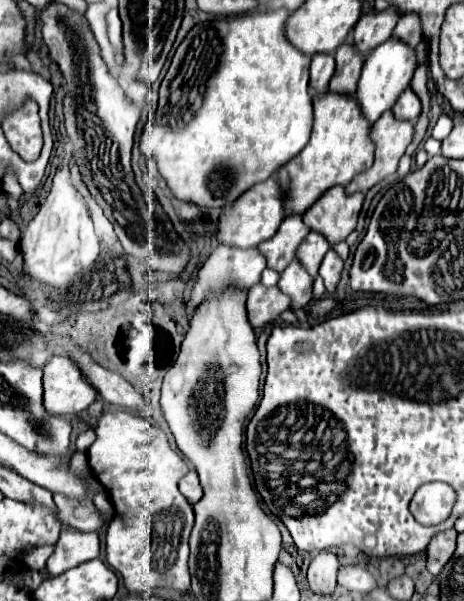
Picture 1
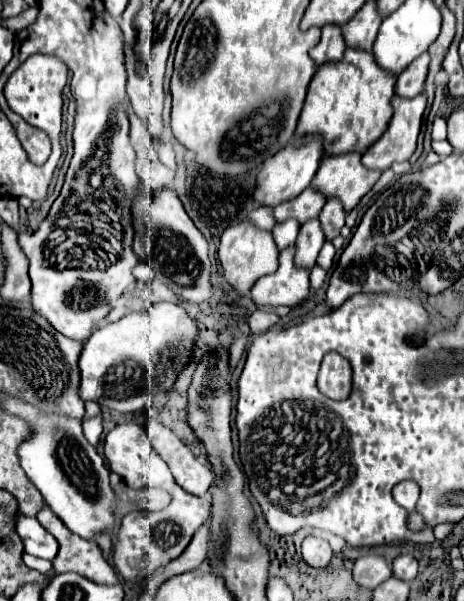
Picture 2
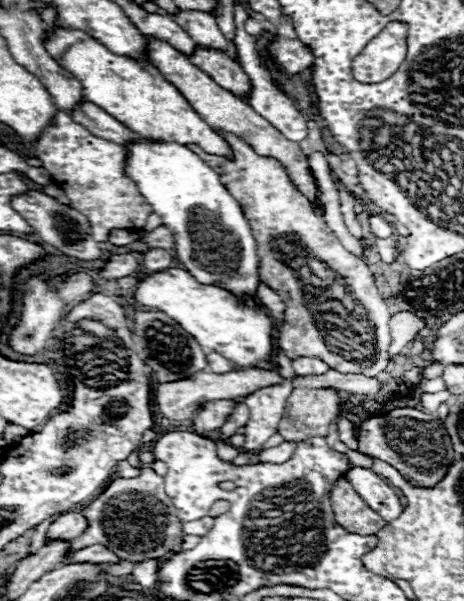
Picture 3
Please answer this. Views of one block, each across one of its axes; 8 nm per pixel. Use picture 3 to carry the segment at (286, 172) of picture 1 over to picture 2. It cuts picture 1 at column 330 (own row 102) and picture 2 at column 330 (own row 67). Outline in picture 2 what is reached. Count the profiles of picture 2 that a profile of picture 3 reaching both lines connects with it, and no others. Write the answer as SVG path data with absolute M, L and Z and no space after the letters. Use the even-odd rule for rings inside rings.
M346 48L342 60L322 64L312 78L296 136L300 136L300 132L320 132L324 136L324 156L352 150L362 154L378 136L382 136L392 118L390 100L394 96L394 82L396 74L384 72L372 52Z

